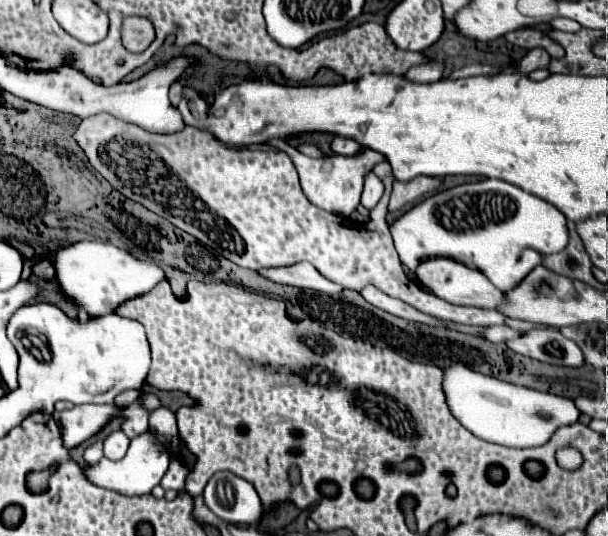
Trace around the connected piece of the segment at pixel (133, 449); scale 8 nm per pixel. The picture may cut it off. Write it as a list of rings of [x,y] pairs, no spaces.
[[[142,434],[138,438],[134,438],[130,442],[130,450],[128,454],[118,460],[118,462],[110,462],[108,458],[102,458],[98,464],[88,464],[84,466],[84,476],[86,480],[90,480],[94,486],[100,486],[100,488],[106,488],[106,490],[114,490],[122,496],[144,496],[144,494],[150,494],[154,486],[160,484],[162,476],[166,474],[170,463],[170,456],[164,446],[150,434]]]

